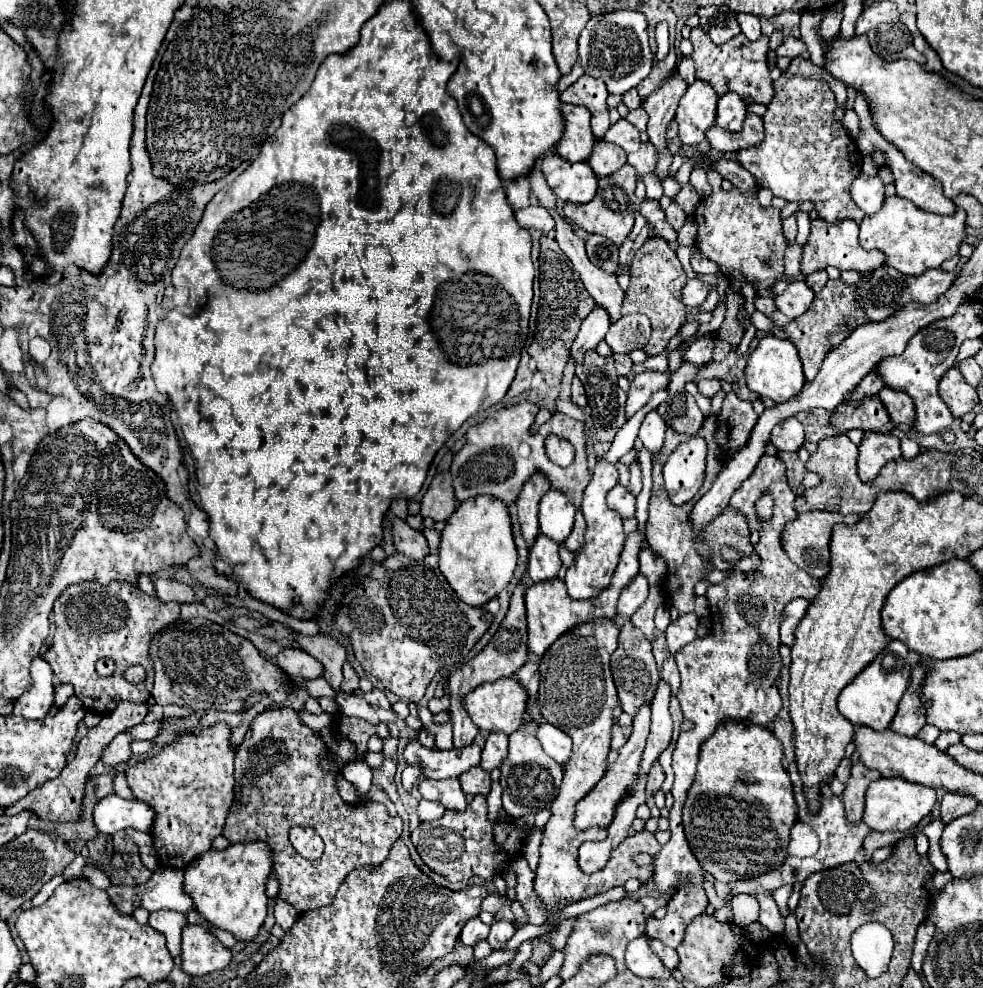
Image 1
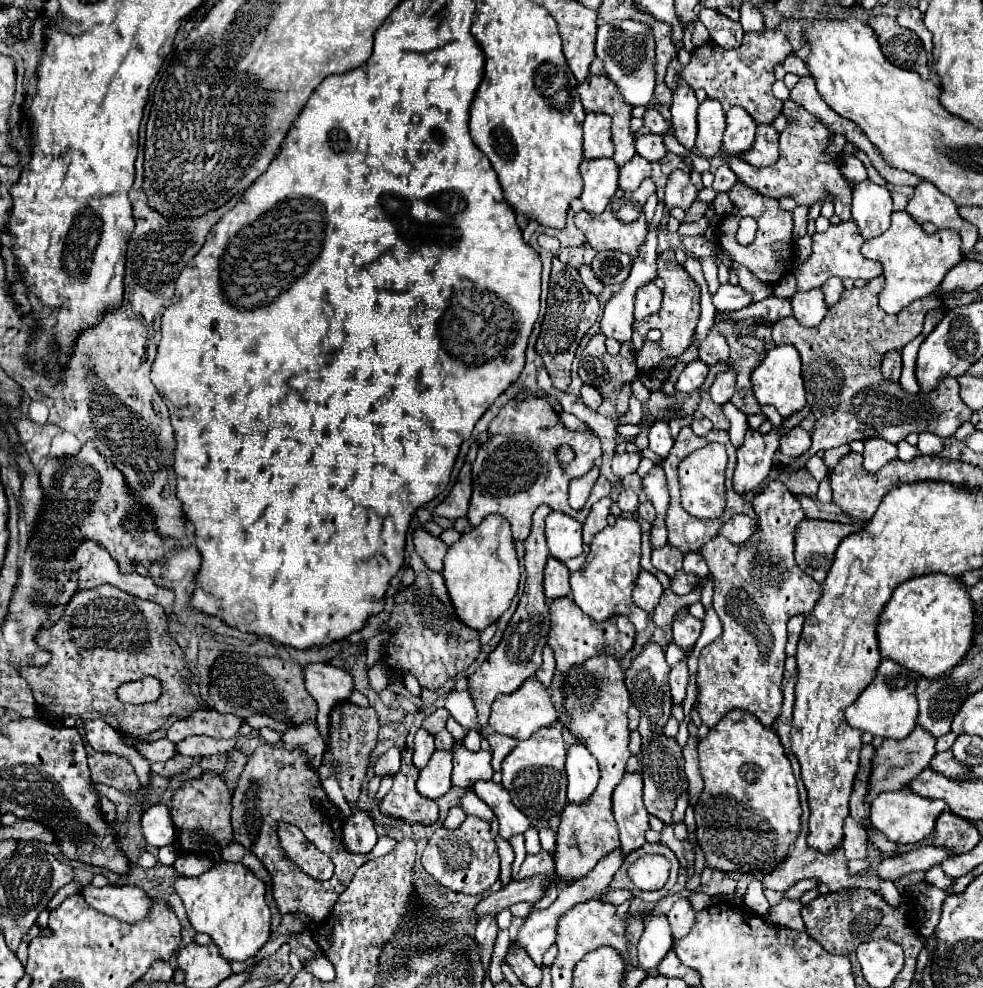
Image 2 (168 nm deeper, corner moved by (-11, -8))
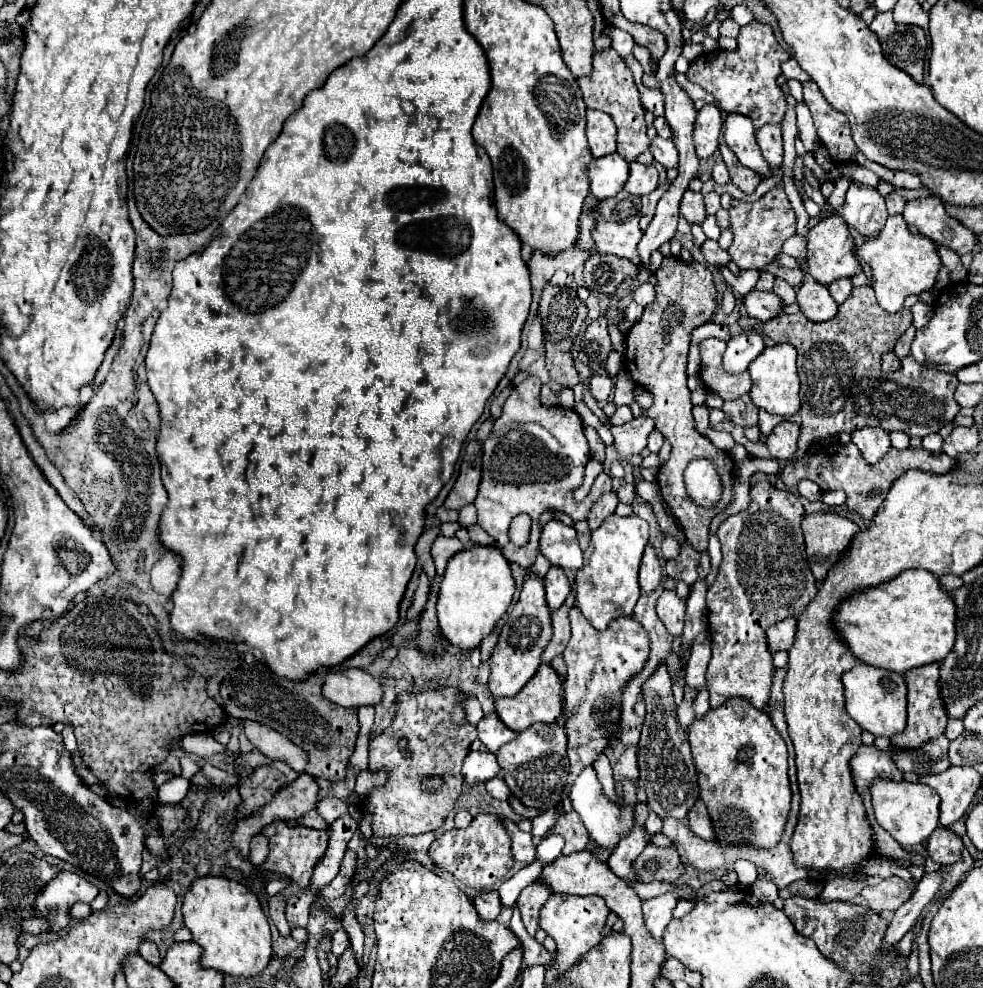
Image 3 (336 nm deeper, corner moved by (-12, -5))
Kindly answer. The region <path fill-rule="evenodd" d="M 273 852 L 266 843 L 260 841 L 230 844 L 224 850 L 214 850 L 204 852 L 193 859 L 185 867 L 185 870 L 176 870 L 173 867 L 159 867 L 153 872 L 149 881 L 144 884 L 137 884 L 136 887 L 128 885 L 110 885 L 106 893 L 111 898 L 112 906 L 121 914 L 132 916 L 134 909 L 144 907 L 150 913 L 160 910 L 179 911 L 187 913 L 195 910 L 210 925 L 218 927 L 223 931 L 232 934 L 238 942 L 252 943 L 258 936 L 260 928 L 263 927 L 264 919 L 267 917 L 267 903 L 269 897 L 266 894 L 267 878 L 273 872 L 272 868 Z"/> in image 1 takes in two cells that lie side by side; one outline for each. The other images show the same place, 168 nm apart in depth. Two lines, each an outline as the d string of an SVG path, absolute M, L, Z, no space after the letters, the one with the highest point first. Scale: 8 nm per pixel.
M258 840L230 844L224 850L210 848L209 851L195 857L183 870L183 888L192 899L196 913L200 914L210 925L232 934L238 942L252 943L267 917L269 897L267 897L265 886L268 876L273 872L272 857L273 852L270 847Z
M159 867L147 883L137 884L136 887L112 884L106 893L112 906L126 916L132 916L137 907L144 907L150 913L195 910L192 899L183 888L183 870L173 867Z

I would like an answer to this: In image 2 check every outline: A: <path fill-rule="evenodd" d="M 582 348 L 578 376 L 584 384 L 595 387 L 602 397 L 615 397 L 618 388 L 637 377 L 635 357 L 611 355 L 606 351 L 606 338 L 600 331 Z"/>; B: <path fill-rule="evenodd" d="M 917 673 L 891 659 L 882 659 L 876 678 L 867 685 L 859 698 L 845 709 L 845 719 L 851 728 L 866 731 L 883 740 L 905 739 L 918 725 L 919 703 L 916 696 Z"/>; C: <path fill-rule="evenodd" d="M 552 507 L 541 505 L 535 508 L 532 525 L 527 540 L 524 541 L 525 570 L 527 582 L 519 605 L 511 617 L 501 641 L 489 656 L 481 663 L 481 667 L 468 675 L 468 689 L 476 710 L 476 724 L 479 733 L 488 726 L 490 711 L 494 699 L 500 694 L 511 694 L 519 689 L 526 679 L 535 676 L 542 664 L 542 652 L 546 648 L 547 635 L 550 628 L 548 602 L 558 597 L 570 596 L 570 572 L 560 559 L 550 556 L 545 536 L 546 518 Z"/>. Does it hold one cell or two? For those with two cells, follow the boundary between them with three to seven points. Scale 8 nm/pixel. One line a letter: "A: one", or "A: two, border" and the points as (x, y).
A: one
B: one
C: two, border (550, 556), (544, 564), (542, 581), (543, 594), (548, 601)

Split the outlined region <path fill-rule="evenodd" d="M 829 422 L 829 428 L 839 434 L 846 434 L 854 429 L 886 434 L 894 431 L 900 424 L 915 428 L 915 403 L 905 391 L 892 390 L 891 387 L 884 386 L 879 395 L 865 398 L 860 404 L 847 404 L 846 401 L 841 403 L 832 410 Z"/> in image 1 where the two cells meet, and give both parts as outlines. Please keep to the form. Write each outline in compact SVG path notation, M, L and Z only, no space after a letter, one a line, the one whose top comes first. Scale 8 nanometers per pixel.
M884 386L880 390L879 396L894 424L905 424L909 428L915 428L915 403L908 393Z
M879 395L865 398L860 404L847 404L846 401L841 403L832 410L829 422L829 428L839 434L846 434L854 429L886 434L898 427L891 420Z

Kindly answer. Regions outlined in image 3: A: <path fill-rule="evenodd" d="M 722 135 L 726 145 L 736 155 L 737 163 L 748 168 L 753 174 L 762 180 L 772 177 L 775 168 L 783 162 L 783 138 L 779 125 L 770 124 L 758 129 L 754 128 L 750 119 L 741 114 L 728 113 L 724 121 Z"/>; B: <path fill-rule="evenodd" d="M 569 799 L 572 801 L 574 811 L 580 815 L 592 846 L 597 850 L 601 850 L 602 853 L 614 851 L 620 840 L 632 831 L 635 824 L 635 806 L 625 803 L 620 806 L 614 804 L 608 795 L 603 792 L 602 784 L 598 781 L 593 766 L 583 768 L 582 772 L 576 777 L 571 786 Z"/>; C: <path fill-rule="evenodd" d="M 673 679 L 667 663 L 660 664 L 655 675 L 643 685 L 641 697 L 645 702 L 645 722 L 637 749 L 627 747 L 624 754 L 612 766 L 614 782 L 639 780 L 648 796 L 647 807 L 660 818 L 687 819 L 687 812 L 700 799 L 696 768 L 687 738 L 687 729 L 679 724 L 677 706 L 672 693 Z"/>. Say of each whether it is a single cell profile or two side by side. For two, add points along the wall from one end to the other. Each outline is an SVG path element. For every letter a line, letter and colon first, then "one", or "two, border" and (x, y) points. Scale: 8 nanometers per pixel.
A: two, border (755, 129), (754, 136), (763, 158), (774, 166)
B: one
C: two, border (637, 749), (636, 762), (639, 779)

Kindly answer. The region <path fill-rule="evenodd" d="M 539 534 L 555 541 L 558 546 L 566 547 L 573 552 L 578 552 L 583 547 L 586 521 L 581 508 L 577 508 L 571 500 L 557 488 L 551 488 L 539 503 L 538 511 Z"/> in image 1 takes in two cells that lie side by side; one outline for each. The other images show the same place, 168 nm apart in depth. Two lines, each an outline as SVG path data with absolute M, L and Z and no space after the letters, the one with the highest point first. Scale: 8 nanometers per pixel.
M551 488L539 503L539 534L563 546L573 529L577 507L557 488Z
M577 508L573 529L568 539L564 540L563 547L573 552L578 552L583 547L586 521L581 508Z

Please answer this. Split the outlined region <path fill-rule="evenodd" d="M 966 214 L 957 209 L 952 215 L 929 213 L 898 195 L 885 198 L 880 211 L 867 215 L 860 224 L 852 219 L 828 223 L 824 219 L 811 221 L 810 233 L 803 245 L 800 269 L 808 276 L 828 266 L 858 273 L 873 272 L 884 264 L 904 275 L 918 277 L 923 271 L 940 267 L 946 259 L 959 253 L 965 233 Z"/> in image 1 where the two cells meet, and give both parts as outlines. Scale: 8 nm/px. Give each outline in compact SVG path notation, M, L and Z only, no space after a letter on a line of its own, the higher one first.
M898 195L885 198L880 211L867 215L859 224L858 243L863 249L878 250L885 255L885 264L904 275L918 277L923 271L940 267L946 259L959 253L965 233L966 214L957 209L952 215L929 213Z
M824 219L811 221L810 233L803 245L802 263L800 269L808 276L819 270L825 270L828 266L840 270L851 270L858 273L873 272L885 264L885 255L878 250L866 250L858 243L859 224L852 219L828 223Z

